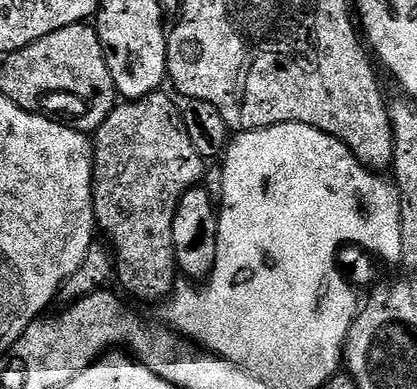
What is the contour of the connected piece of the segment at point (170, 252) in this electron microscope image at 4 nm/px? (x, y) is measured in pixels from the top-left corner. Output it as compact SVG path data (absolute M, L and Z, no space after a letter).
M165 91L151 92L146 98L123 101L112 109L93 133L92 205L99 231L108 237L116 260L116 280L125 290L144 302L161 303L171 297L178 279L174 254L173 222L178 202L203 180L206 161L198 154L186 131L183 111Z

